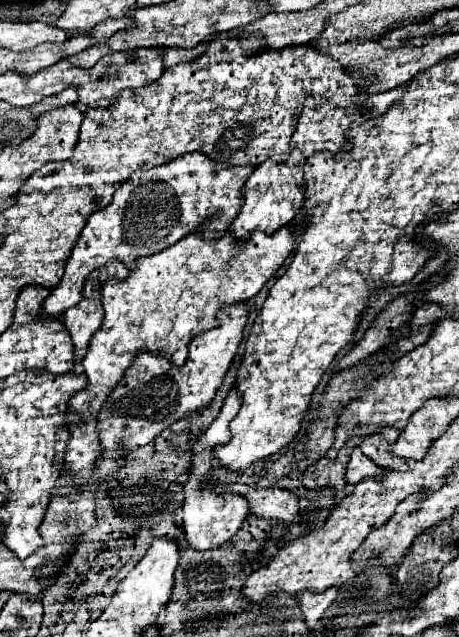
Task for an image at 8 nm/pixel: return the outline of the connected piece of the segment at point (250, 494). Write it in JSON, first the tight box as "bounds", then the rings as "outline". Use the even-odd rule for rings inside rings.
{"bounds":[212,484,298,522],"outline":[[[228,484],[228,486],[222,486],[216,488],[212,486],[216,492],[238,492],[242,494],[246,500],[248,500],[248,506],[250,506],[250,512],[254,512],[254,516],[258,518],[266,518],[266,520],[286,520],[286,522],[298,522],[298,496],[290,494],[288,490],[280,490],[280,488],[258,488],[258,486],[242,486],[242,484]]]}

